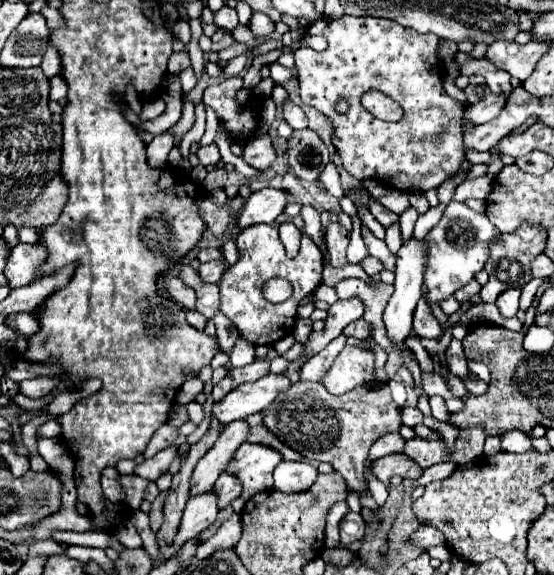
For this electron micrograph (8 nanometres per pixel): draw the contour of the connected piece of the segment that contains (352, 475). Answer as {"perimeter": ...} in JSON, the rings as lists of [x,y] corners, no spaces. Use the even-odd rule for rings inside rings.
{"perimeter":[[[296,382],[290,386],[288,394],[278,396],[272,406],[262,410],[262,424],[284,444],[288,444],[292,450],[300,452],[308,460],[316,462],[328,462],[332,464],[348,482],[348,490],[354,490],[356,494],[366,492],[366,480],[364,480],[364,462],[368,456],[370,446],[384,434],[396,432],[400,428],[400,408],[390,398],[390,388],[384,382],[374,382],[374,402],[366,402],[364,398],[356,396],[326,396],[326,392],[314,390],[314,396],[308,396],[308,390],[302,390],[302,382]]]}

